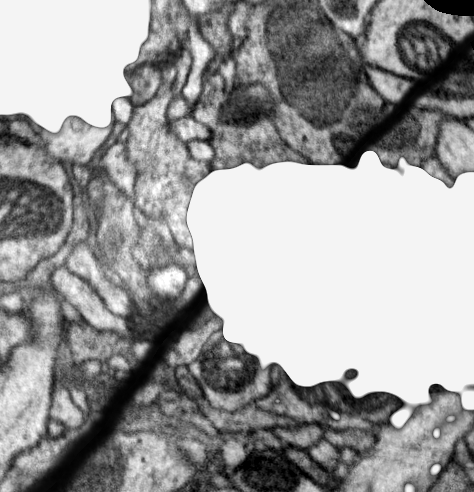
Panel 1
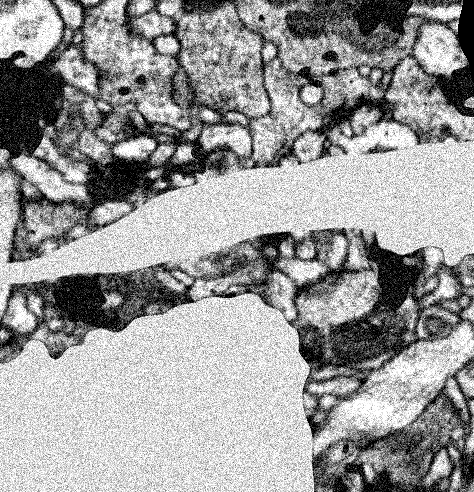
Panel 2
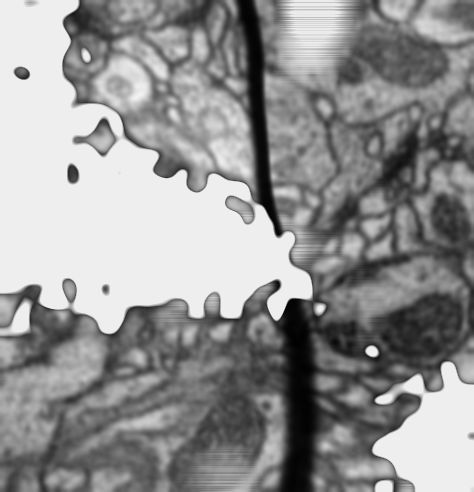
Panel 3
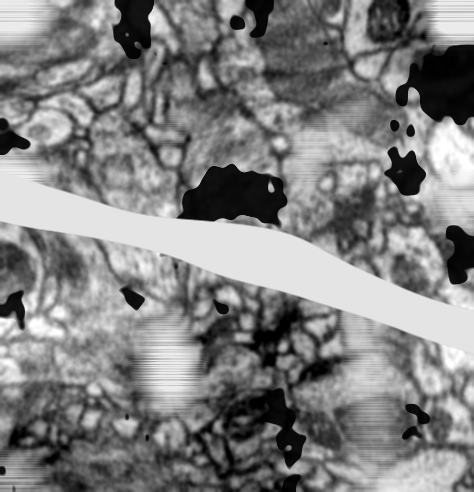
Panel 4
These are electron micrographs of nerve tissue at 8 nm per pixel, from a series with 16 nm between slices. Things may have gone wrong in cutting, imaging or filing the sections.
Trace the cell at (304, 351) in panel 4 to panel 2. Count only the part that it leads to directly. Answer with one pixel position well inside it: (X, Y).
(307, 251)

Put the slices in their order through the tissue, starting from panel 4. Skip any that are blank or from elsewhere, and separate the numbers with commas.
4, 3, 1, 2

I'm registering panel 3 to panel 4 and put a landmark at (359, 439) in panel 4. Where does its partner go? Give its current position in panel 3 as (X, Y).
(405, 346)

